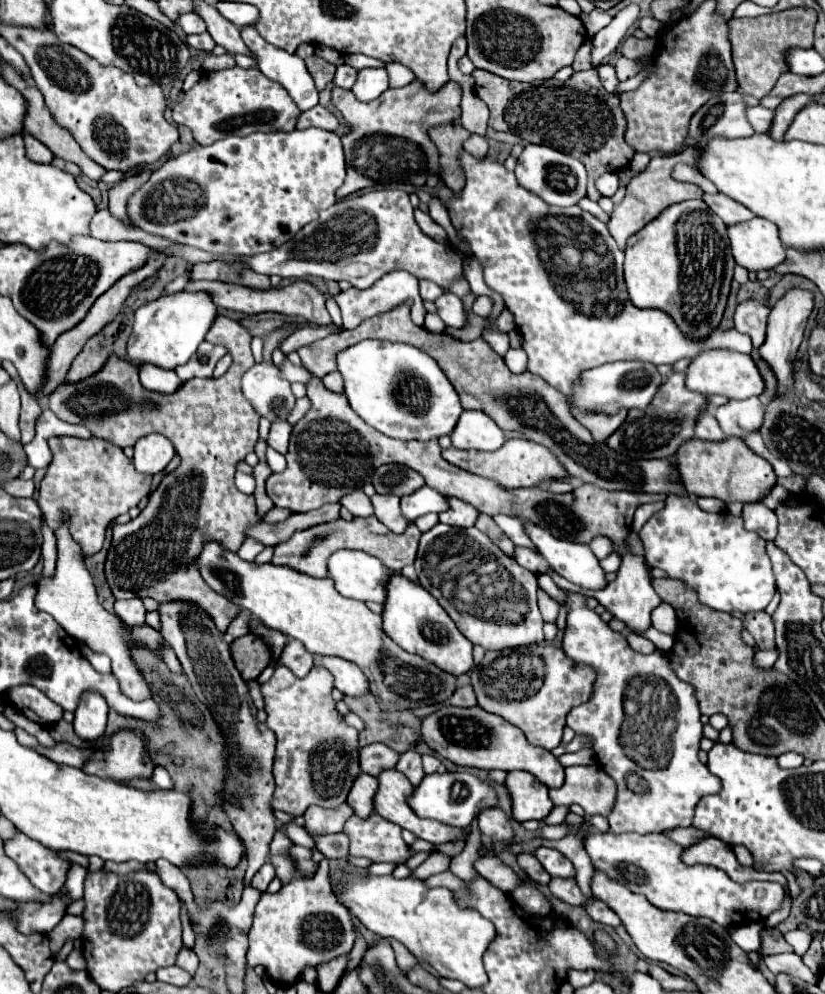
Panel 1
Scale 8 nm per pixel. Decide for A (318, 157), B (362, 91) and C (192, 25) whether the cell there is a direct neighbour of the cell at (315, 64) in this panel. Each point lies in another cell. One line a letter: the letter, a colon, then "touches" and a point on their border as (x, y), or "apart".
A: apart
B: apart
C: apart

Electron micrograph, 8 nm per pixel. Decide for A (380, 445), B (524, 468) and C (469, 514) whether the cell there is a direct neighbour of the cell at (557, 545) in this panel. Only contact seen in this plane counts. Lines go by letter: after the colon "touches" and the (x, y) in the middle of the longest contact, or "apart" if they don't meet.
A: touches (553, 534)
B: apart
C: apart

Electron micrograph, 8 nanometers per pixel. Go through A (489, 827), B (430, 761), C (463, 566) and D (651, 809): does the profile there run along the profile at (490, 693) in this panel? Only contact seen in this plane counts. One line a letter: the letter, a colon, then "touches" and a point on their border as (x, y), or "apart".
A: apart
B: apart
C: touches (534, 643)
D: touches (593, 684)

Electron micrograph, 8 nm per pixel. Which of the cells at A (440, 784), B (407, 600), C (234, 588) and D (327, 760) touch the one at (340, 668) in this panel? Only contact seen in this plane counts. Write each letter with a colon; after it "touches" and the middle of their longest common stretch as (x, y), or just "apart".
A: apart
B: apart
C: touches (354, 664)
D: touches (328, 672)

